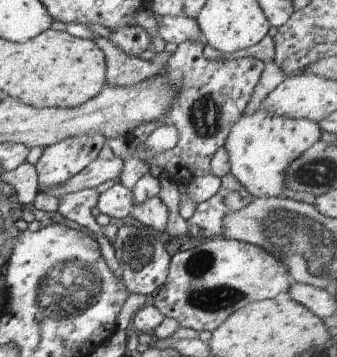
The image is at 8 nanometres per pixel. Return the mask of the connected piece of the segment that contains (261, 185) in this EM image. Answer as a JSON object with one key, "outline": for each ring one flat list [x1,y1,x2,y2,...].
{"outline":[[263,105,251,115,242,116,231,126,224,148,229,154,230,172,255,198,278,197,286,187,285,170,320,137,318,122,310,119,295,119,269,113]]}

